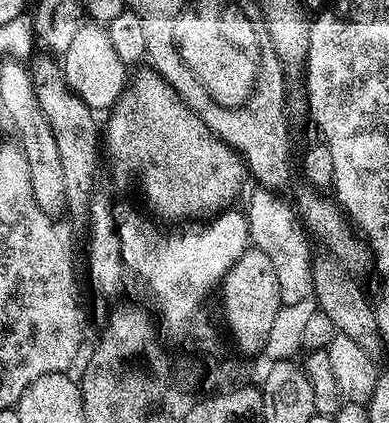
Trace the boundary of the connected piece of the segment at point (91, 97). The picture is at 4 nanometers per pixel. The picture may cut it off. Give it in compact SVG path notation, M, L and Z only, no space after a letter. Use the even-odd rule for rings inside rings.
M97 22L83 23L60 63L71 90L92 110L113 108L128 83L128 65L116 54L116 46L112 46L105 27Z

